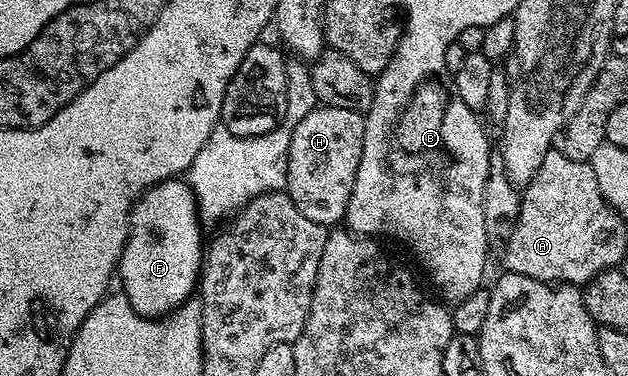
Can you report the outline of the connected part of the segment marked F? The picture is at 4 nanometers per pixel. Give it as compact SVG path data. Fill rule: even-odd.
M188 181L161 182L145 191L129 213L129 239L121 253L120 289L144 318L164 318L194 297L203 265L203 223Z

